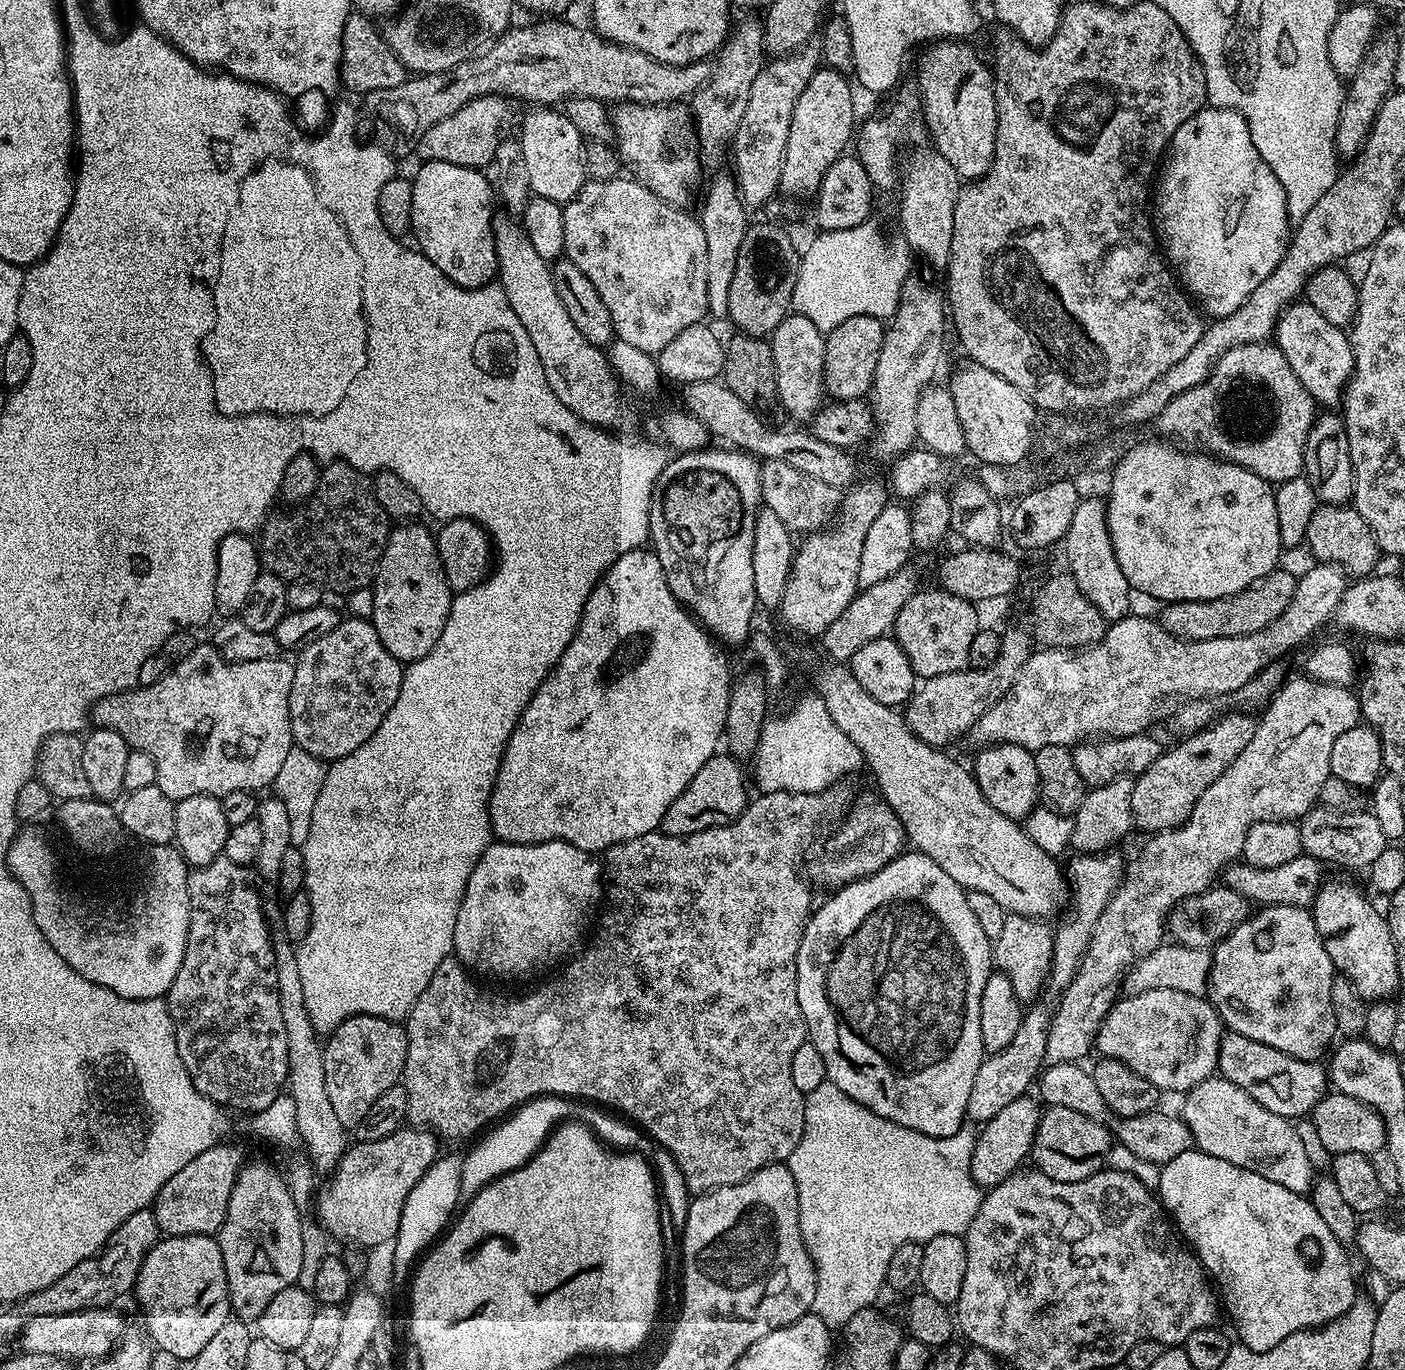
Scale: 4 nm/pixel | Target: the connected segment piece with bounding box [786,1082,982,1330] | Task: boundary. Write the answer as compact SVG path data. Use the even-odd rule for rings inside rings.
M825 1082L818 1086L818 1090L810 1090L804 1098L804 1129L798 1146L794 1146L794 1154L786 1161L790 1174L794 1174L794 1186L798 1186L798 1210L800 1211L800 1229L804 1244L808 1248L810 1258L816 1267L816 1289L814 1290L814 1302L812 1312L822 1318L822 1322L830 1330L840 1330L854 1314L858 1314L864 1308L872 1308L875 1300L880 1296L880 1288L885 1287L886 1266L890 1266L890 1258L898 1246L918 1244L938 1234L954 1234L963 1236L967 1232L974 1214L978 1214L978 1206L982 1199L982 1189L977 1184L970 1170L970 1158L974 1154L977 1133L971 1132L971 1127L959 1128L950 1138L934 1138L922 1134L918 1130L910 1130L906 1126L898 1126L898 1122L890 1122L878 1114L874 1114L866 1106L854 1102L838 1086L831 1082Z

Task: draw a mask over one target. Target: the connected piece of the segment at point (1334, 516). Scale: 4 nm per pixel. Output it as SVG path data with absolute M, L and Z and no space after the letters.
M1320 504L1314 514L1310 514L1310 524L1306 526L1304 535L1306 548L1312 551L1312 560L1321 564L1337 564L1349 577L1367 578L1377 571L1376 563L1382 559L1382 553L1370 526L1366 526L1366 518L1358 514L1355 506L1348 504Z

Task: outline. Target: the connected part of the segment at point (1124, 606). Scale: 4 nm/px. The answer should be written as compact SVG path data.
M1085 495L1081 499L1078 510L1074 510L1074 519L1070 522L1070 530L1066 530L1062 541L1064 556L1068 559L1067 571L1078 582L1078 590L1094 602L1094 606L1104 616L1105 621L1120 620L1129 615L1134 590L1130 582L1126 582L1126 574L1122 574L1122 566L1118 566L1118 558L1114 554L1114 546L1108 533L1108 510L1103 499Z

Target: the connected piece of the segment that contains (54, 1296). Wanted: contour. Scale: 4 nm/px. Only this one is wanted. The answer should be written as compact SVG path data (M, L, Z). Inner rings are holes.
M151 1207L138 1210L138 1214L130 1214L122 1226L114 1230L114 1234L106 1241L103 1248L90 1260L83 1260L74 1270L66 1270L58 1282L50 1282L46 1290L38 1290L26 1301L28 1312L33 1316L48 1314L66 1314L91 1308L107 1308L115 1305L119 1296L124 1296L136 1287L138 1270L146 1258L146 1254L161 1239L162 1233L154 1218Z

